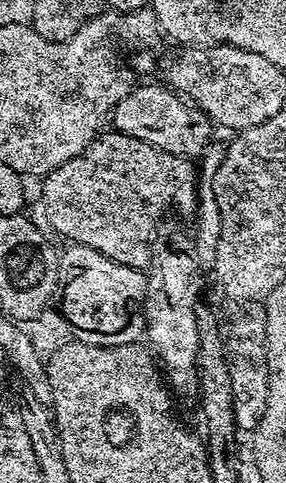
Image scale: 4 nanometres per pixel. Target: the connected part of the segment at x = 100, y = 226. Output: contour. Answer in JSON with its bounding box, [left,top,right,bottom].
[41,130,199,269]

